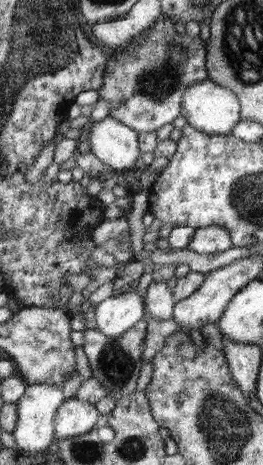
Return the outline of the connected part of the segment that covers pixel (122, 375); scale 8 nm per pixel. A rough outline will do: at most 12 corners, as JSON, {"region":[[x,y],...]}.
{"region":[[148,320],[120,337],[83,330],[93,377],[114,400],[135,391]]}

